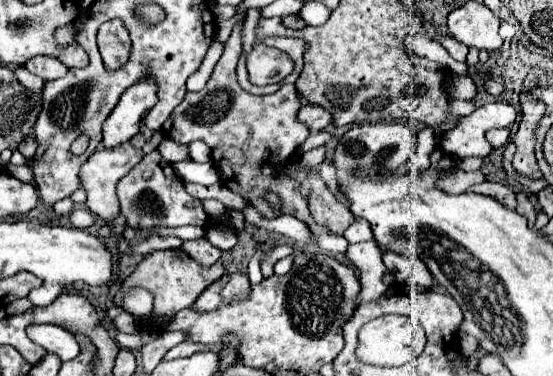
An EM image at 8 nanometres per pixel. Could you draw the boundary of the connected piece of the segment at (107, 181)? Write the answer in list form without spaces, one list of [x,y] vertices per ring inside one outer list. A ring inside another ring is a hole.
[[[125,143],[125,145],[119,145],[117,149],[95,151],[89,157],[89,161],[83,163],[83,167],[79,171],[79,179],[81,179],[81,187],[87,193],[85,205],[93,215],[97,215],[97,217],[101,217],[105,221],[111,221],[111,219],[115,219],[119,215],[119,201],[117,201],[115,187],[117,187],[119,179],[123,179],[141,159],[143,159],[143,151],[137,151],[129,143]]]

